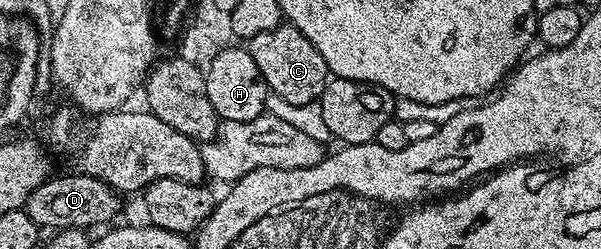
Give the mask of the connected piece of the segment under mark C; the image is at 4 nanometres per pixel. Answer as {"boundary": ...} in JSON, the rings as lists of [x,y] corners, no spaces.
{"boundary":[[[282,22],[274,30],[266,30],[266,34],[258,34],[247,41],[246,47],[258,70],[262,70],[262,78],[268,83],[269,92],[296,106],[319,101],[322,90],[328,85],[330,73],[322,54],[314,50],[314,42],[310,42],[302,30]]]}

